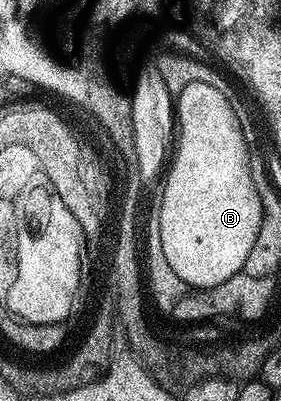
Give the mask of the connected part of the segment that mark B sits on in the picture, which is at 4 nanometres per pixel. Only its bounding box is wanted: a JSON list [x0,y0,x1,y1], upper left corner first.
[158,82,264,289]

